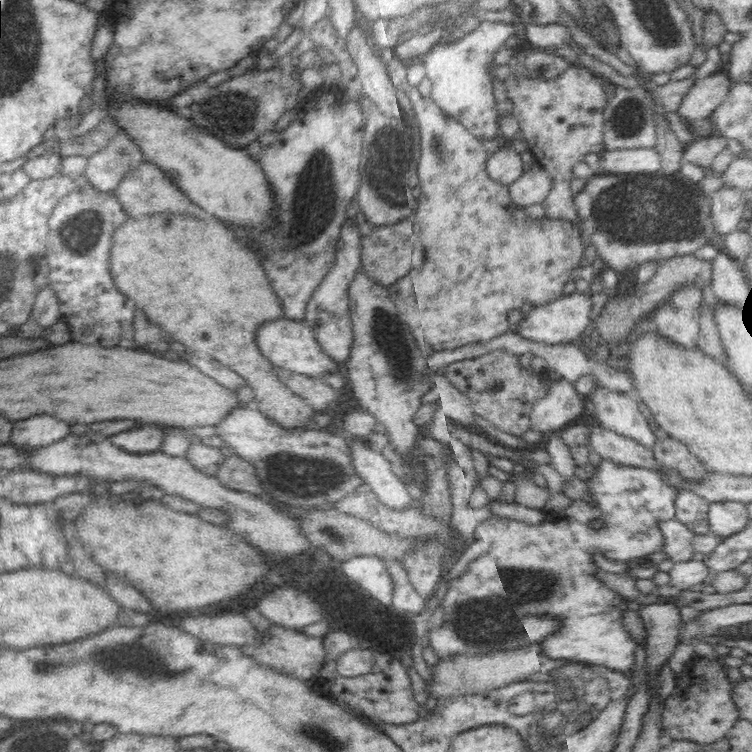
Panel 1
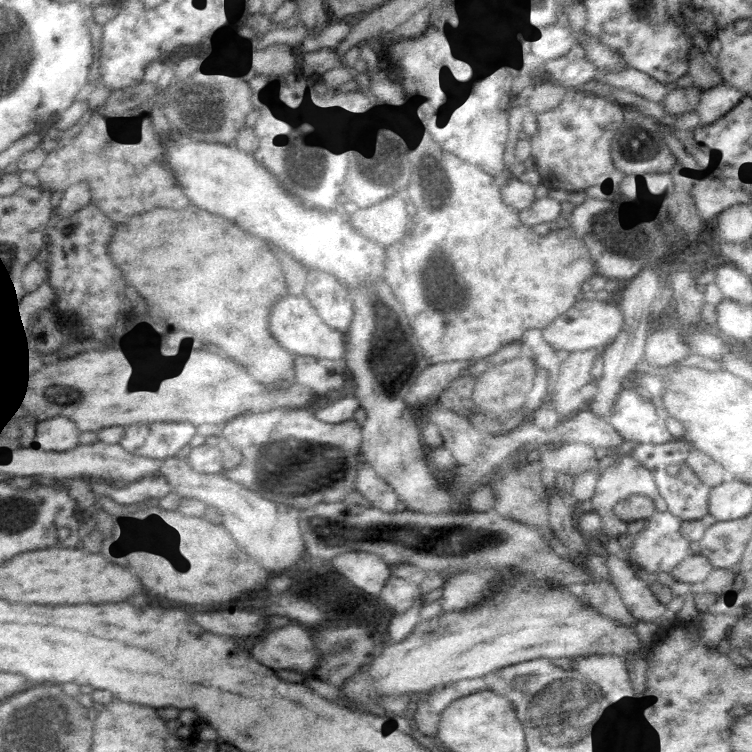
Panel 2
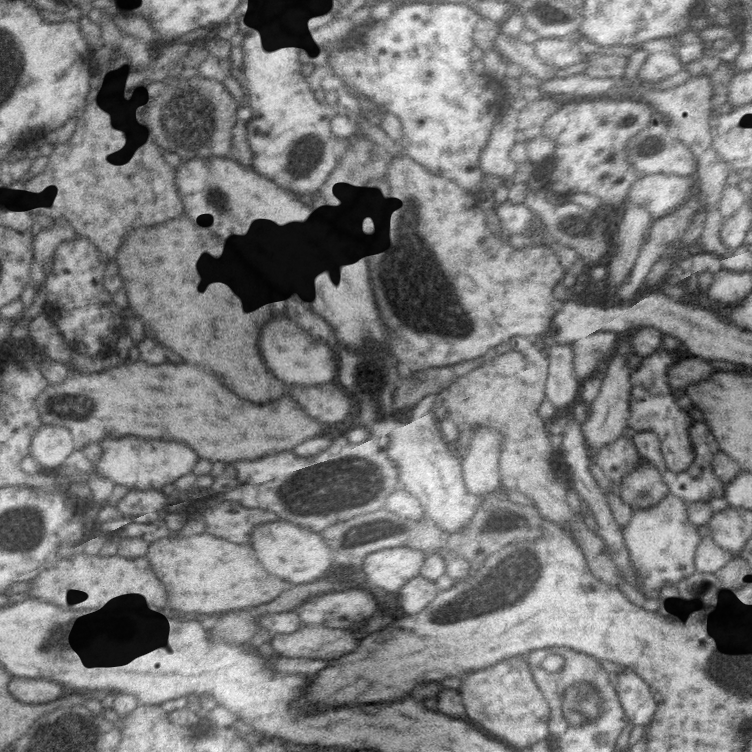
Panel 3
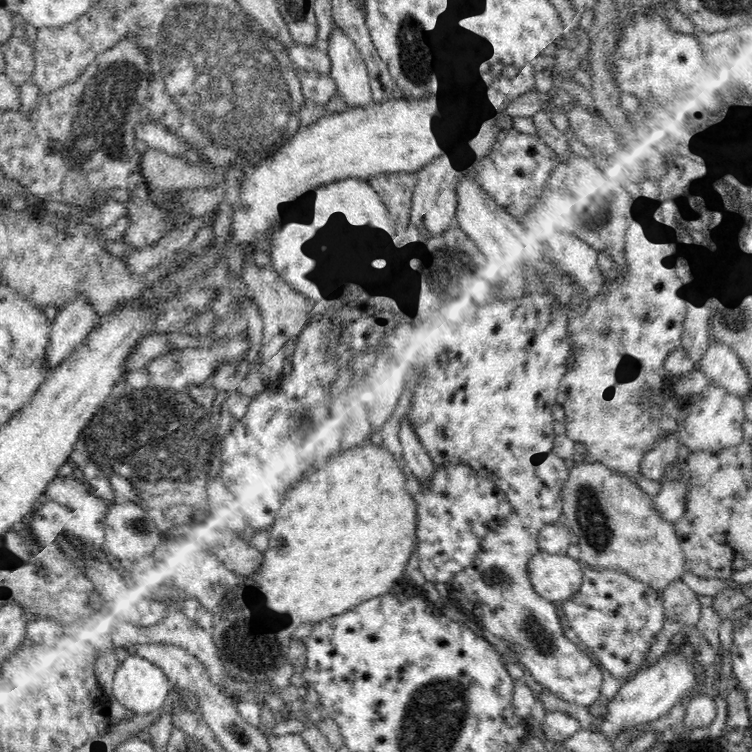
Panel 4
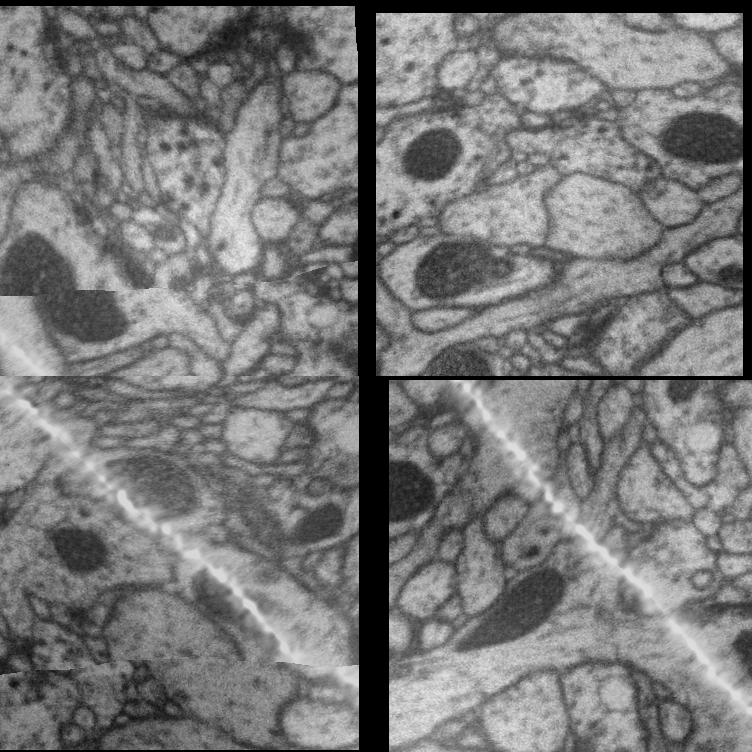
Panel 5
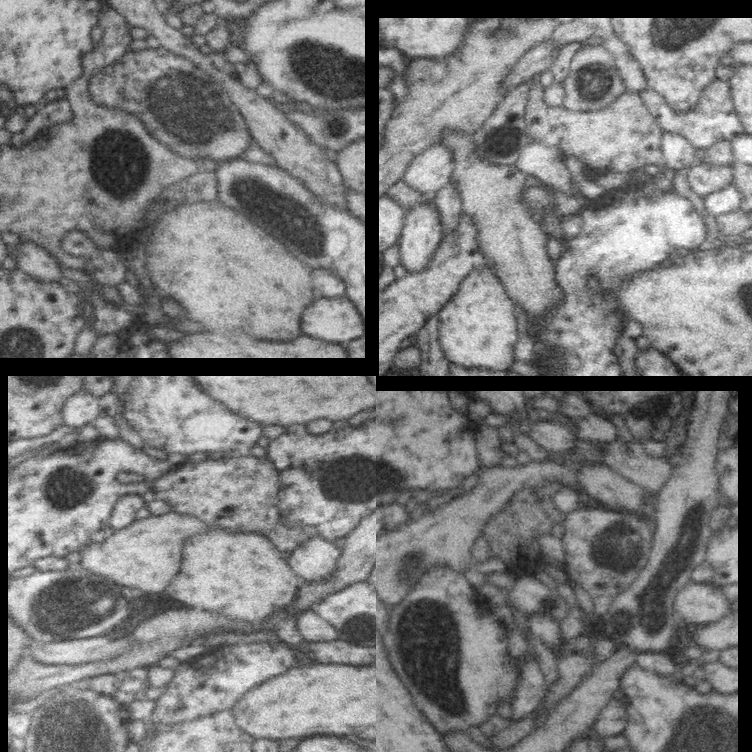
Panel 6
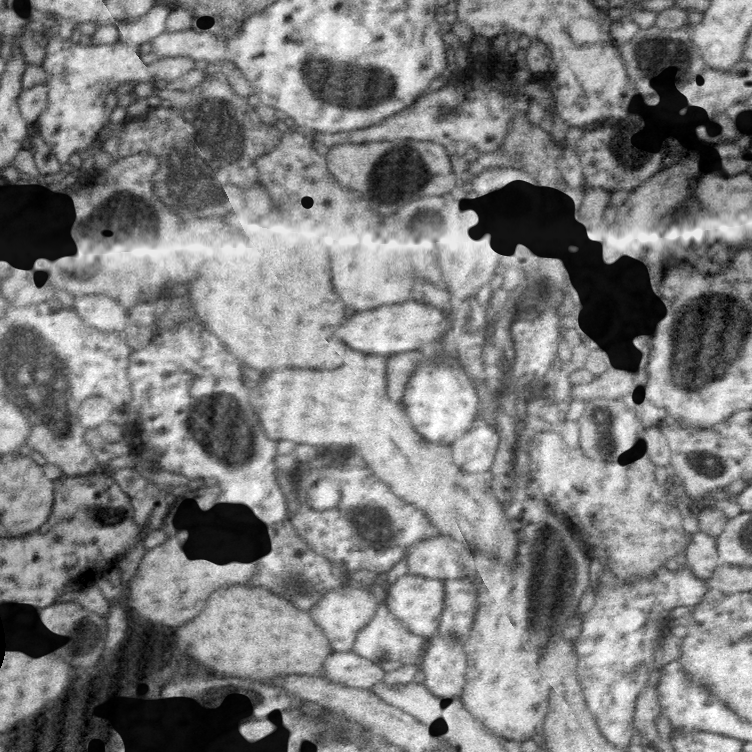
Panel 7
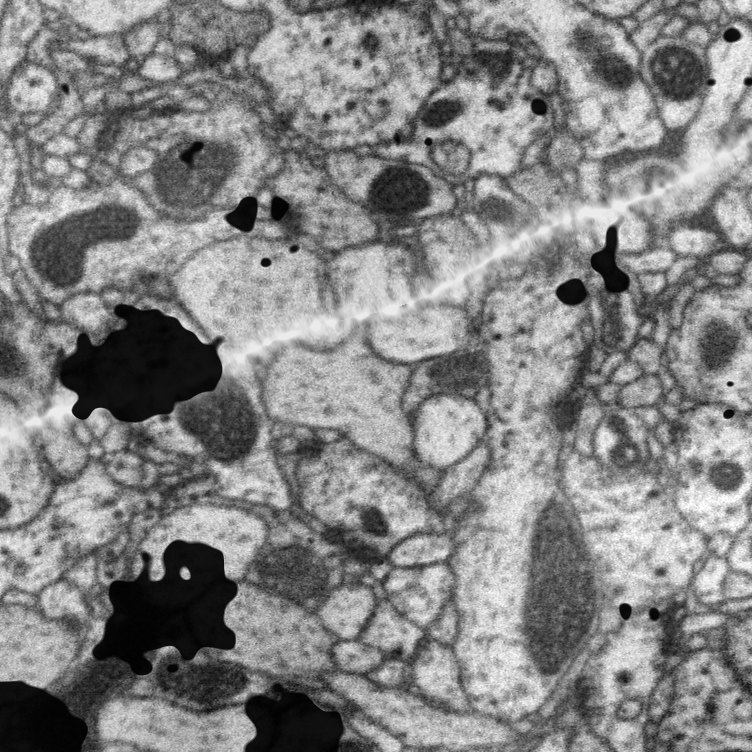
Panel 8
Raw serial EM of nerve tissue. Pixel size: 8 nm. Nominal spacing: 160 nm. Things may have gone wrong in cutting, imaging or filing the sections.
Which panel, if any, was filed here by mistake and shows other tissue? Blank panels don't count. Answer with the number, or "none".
4

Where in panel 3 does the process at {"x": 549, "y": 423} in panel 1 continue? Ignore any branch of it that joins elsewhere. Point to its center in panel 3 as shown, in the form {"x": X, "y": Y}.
{"x": 589, "y": 348}

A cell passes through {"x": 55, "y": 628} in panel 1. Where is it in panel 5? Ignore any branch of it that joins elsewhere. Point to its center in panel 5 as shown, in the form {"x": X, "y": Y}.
{"x": 515, "y": 213}

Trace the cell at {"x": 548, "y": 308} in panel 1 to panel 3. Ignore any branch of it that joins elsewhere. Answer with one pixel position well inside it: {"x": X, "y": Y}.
{"x": 705, "y": 335}

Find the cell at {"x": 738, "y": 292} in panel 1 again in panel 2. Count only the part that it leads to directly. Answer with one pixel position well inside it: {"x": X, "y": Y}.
{"x": 734, "y": 285}

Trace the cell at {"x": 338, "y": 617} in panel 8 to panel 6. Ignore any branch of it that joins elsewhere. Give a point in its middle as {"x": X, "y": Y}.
{"x": 316, "y": 562}

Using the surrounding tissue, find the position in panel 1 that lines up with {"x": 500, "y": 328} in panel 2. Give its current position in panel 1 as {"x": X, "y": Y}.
{"x": 502, "y": 317}

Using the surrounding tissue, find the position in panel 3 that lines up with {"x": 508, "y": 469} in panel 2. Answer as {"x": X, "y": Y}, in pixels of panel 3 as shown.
{"x": 523, "y": 452}

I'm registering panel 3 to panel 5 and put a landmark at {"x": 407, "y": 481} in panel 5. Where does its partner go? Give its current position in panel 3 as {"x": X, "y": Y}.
{"x": 362, "y": 481}

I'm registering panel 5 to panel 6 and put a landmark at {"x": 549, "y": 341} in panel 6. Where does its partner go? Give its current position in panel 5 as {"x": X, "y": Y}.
{"x": 596, "y": 713}

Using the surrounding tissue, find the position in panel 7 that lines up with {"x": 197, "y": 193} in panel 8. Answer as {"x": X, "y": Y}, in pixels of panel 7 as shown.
{"x": 204, "y": 202}

